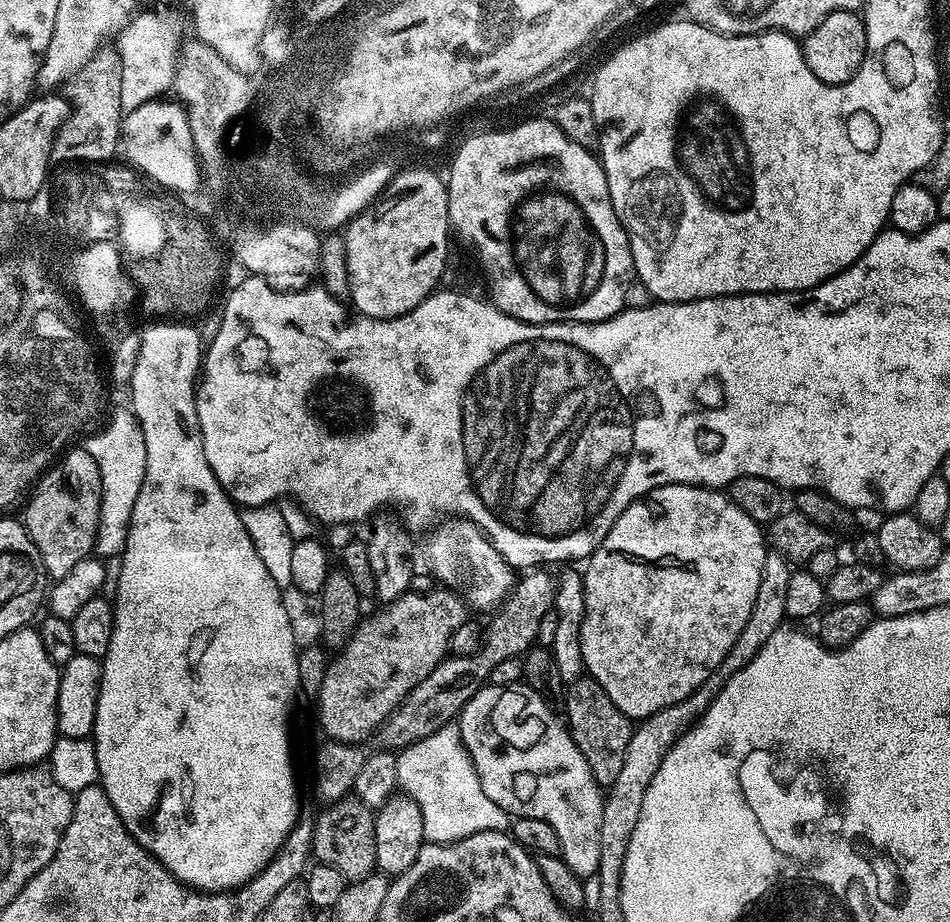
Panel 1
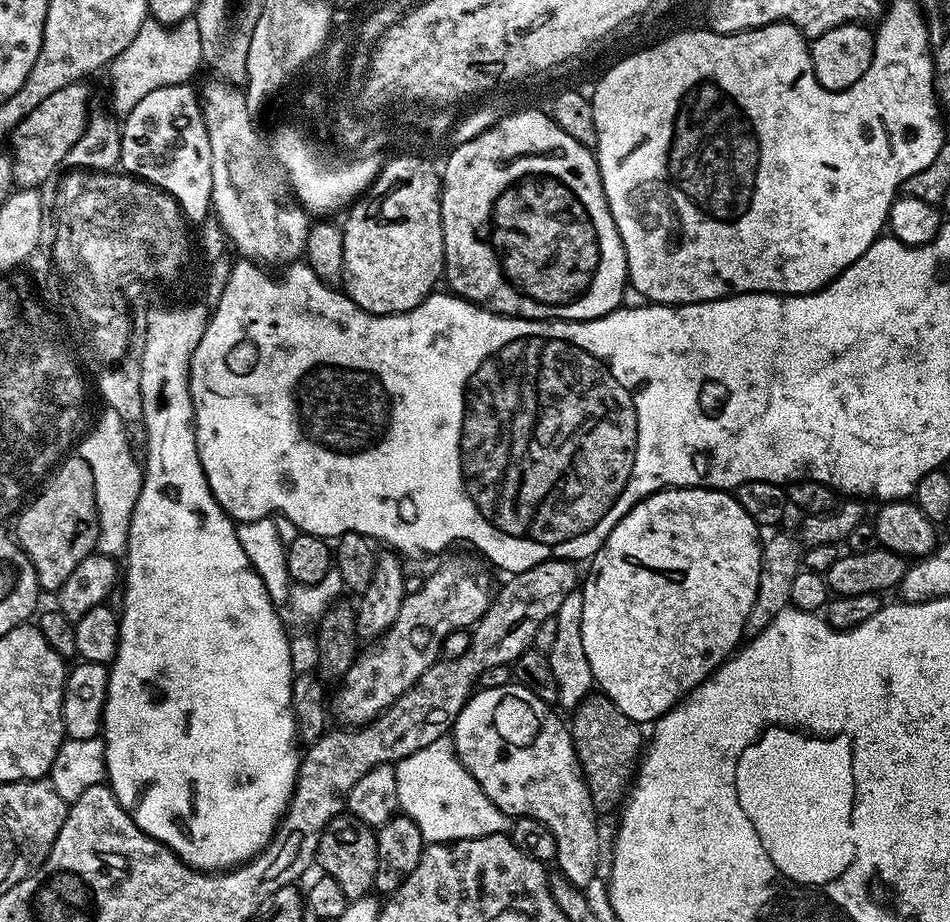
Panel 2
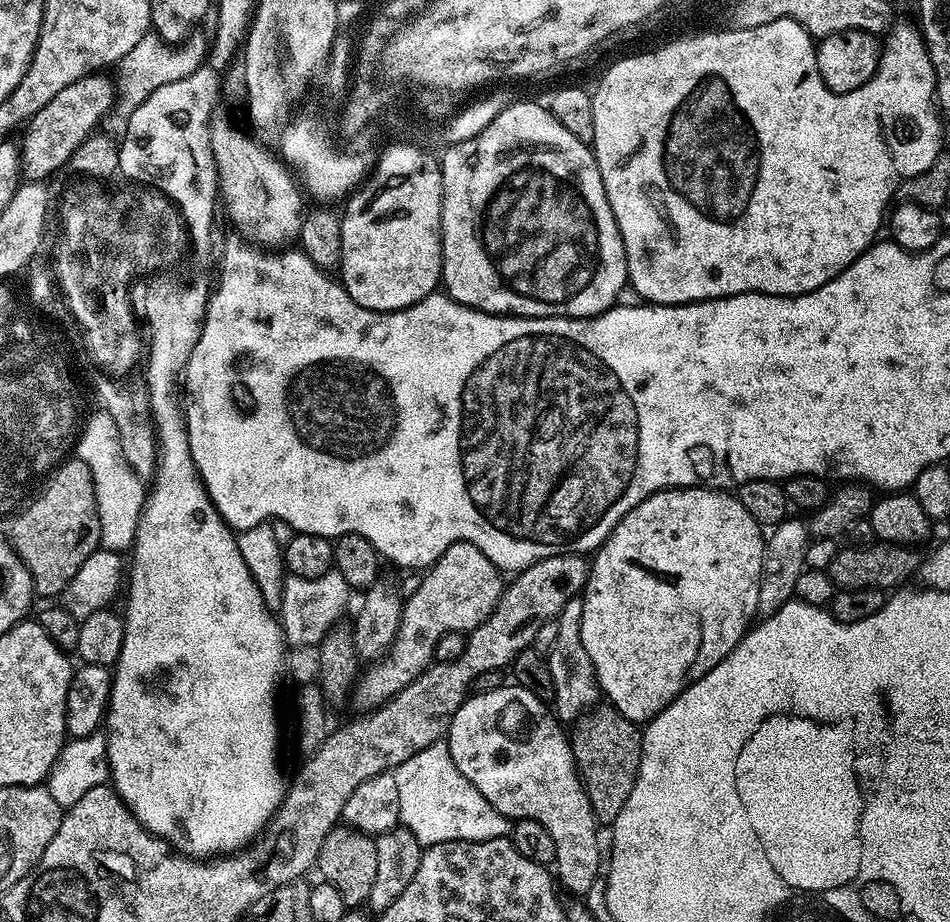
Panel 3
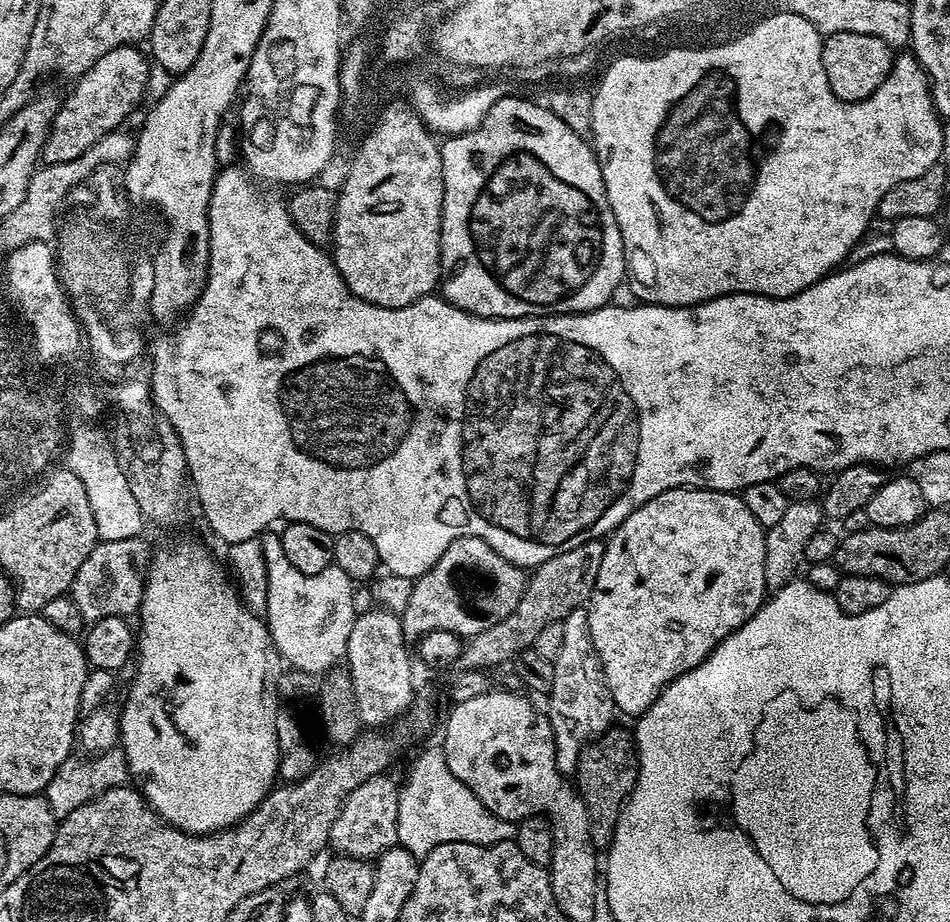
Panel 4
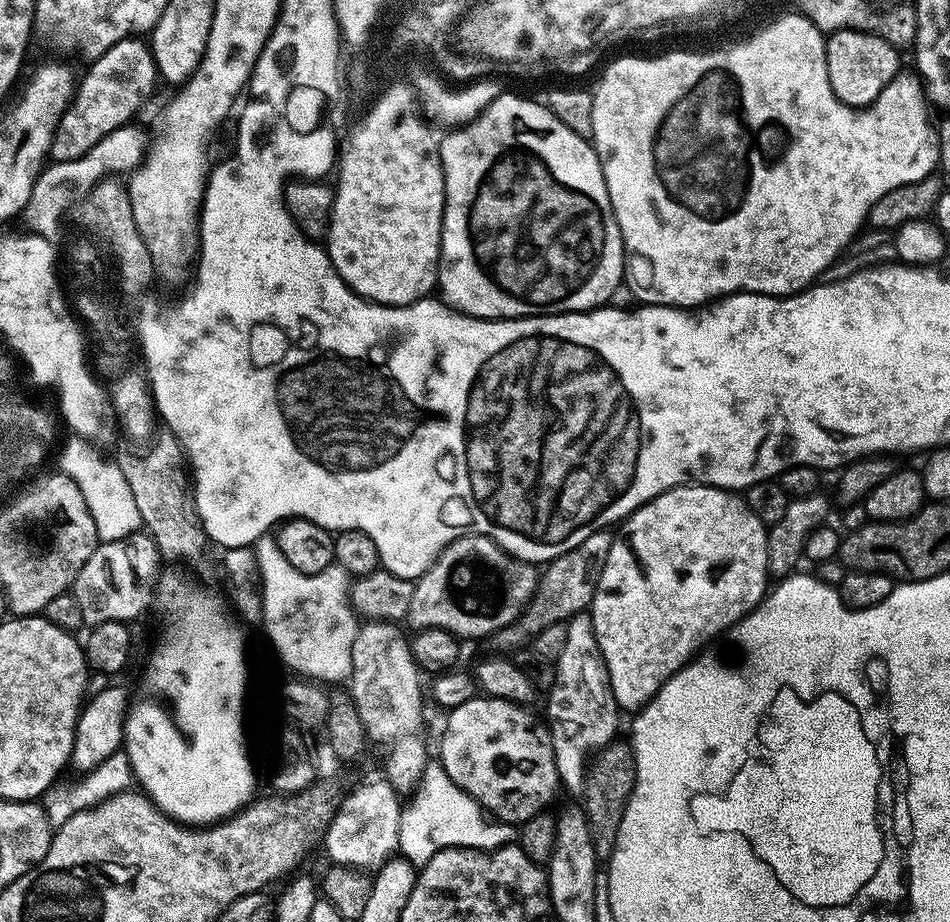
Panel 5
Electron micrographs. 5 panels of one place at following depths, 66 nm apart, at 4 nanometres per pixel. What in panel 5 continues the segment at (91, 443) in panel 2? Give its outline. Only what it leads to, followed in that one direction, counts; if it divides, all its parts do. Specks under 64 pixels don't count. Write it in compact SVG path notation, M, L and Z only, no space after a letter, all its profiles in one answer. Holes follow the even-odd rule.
M76 441L59 460L62 470L68 469L68 476L82 490L82 498L86 498L86 506L94 518L96 535L101 541L126 538L132 532L141 531L138 506L134 503L134 494L130 490L130 482L122 474L117 464L102 460L88 442Z

